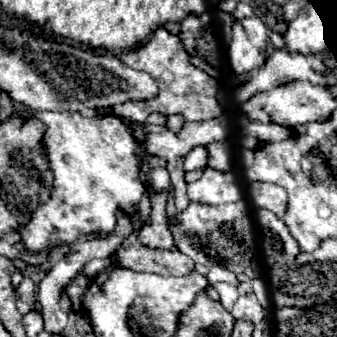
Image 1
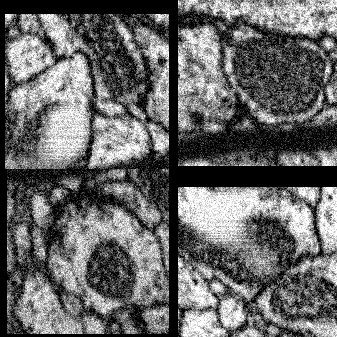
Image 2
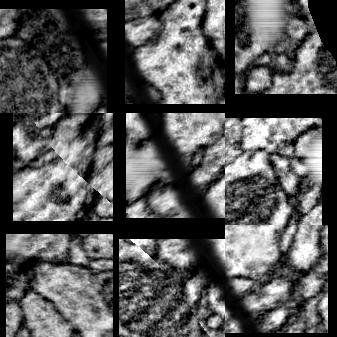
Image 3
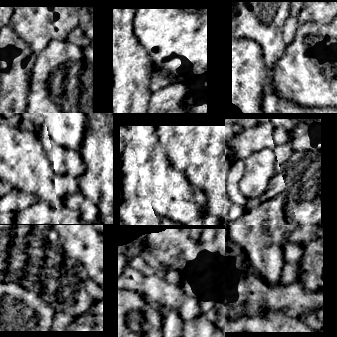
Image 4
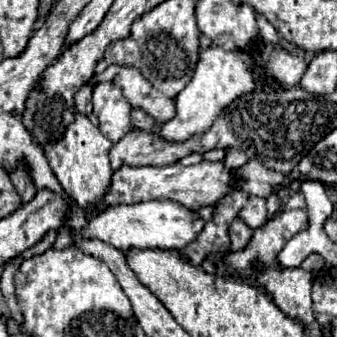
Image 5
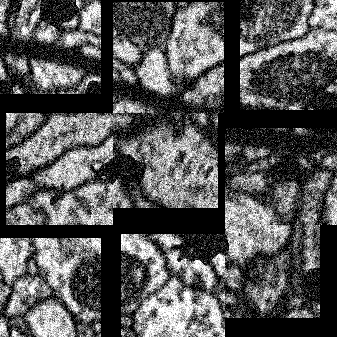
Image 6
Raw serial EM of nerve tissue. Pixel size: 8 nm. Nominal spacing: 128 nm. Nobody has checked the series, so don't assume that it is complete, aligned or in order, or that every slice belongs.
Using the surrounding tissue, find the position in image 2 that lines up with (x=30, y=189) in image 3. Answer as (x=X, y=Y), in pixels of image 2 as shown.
(x=186, y=23)

